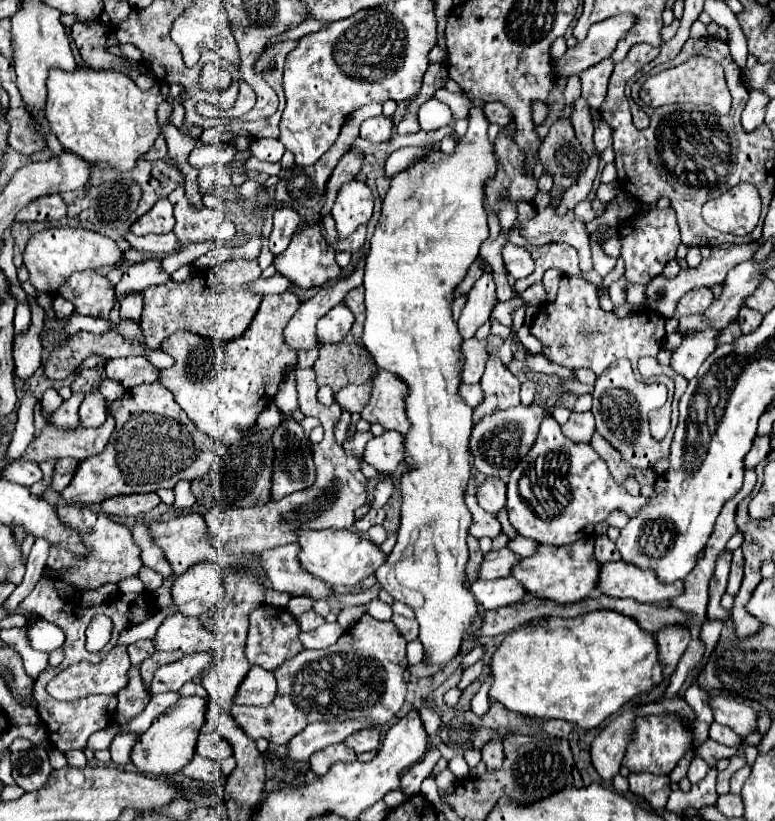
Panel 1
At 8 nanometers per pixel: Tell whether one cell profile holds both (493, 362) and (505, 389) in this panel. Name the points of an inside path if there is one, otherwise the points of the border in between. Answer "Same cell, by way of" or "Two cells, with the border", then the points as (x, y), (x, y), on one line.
Same cell, by way of (495, 381)

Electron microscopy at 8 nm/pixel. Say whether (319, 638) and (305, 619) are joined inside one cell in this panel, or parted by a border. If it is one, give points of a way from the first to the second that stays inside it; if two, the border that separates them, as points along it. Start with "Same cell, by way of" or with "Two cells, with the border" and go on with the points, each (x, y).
Two cells, with the border (301, 631), (314, 631), (314, 629), (317, 629), (318, 627), (320, 627), (320, 625), (324, 625), (324, 623), (327, 622)

